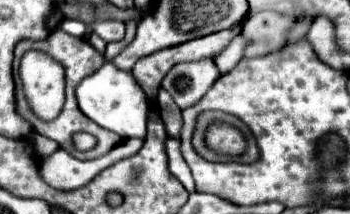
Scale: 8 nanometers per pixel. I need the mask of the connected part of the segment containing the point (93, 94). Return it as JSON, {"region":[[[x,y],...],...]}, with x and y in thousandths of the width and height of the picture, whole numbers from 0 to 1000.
{"region":[[[300,290],[271,346],[249,355],[220,402],[220,477],[231,523],[260,551],[271,579],[340,626],[346,645],[414,645],[420,636],[420,561],[426,561],[426,467],[386,374],[386,355],[363,327],[340,327],[317,290]]]}

